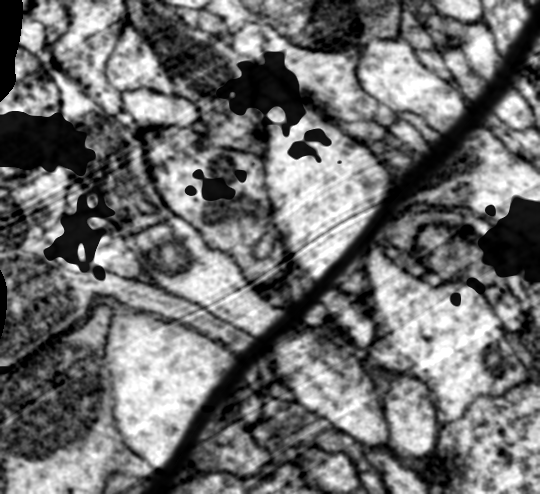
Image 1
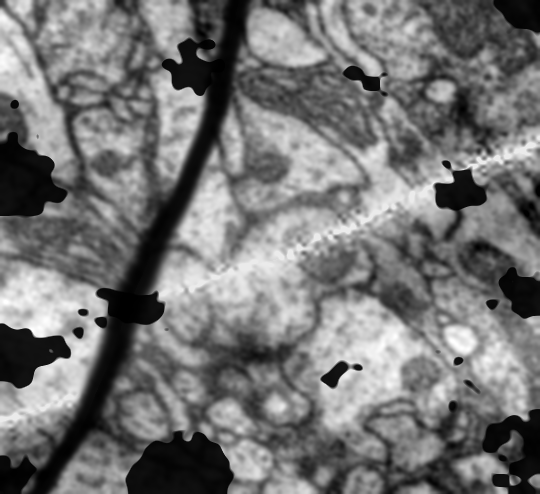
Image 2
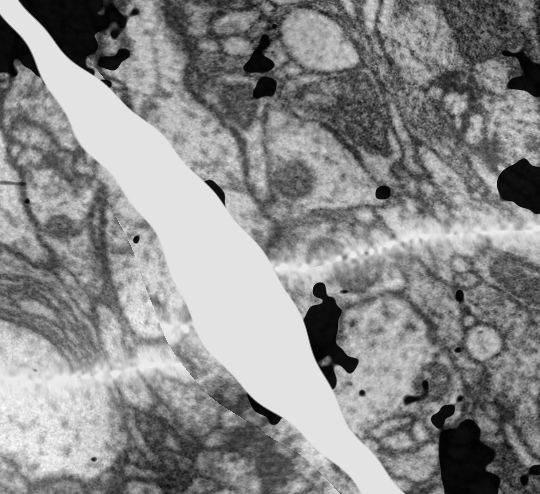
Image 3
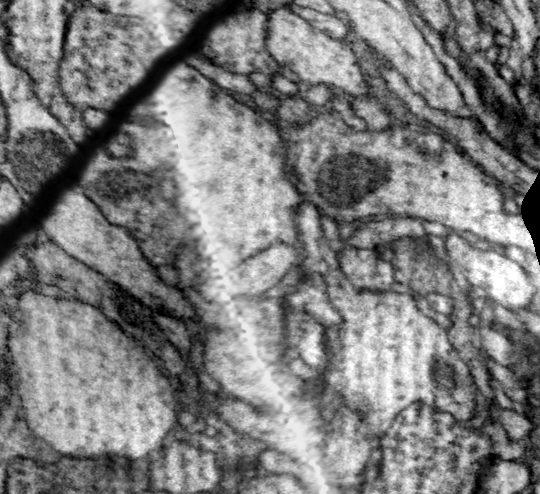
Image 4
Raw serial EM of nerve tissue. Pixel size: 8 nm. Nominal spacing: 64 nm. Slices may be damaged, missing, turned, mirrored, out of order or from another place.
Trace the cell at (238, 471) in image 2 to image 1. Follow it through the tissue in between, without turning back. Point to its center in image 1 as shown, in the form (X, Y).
(335, 473)

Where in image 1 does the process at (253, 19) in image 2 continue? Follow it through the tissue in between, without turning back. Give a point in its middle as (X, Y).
(387, 69)

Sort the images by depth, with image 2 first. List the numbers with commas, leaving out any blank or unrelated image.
2, 3, 4, 1

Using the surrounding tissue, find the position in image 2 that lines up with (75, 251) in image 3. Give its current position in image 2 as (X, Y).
(124, 189)

